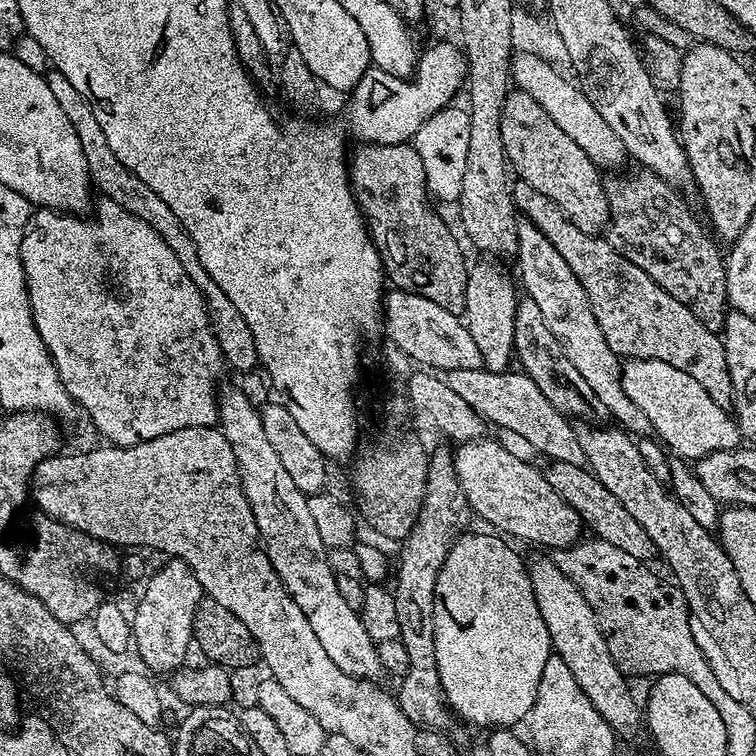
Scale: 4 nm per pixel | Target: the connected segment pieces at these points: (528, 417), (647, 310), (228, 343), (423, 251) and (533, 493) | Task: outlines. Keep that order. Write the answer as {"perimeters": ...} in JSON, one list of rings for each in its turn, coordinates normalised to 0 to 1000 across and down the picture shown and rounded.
{"perimeters":[[[[639,484],[597,487],[586,493],[585,501],[590,511],[595,511],[595,516],[601,516],[601,521],[607,521],[615,529],[616,537],[622,537],[647,562],[656,561],[657,567],[681,569],[701,585],[701,590],[709,593],[716,604],[725,603],[726,610],[774,612],[772,597],[770,590],[765,590],[758,557],[728,537],[728,526],[722,526],[722,521],[706,511],[692,489],[648,492]]],[[[704,262],[698,270],[696,286],[709,296],[712,304],[717,304],[717,308],[722,310],[722,315],[737,327],[739,336],[743,336],[750,351],[763,364],[765,372],[775,384],[783,401],[786,421],[790,422],[791,431],[795,433],[807,463],[815,471],[837,476],[869,476],[881,479],[886,484],[897,484],[897,489],[913,495],[913,500],[922,503],[929,511],[929,516],[934,516],[934,521],[939,521],[939,526],[944,526],[944,532],[950,532],[950,537],[955,537],[959,542],[970,538],[960,463],[956,448],[948,440],[929,431],[929,426],[923,426],[918,414],[907,405],[902,405],[902,399],[897,399],[897,394],[881,389],[881,384],[876,384],[876,378],[870,378],[865,373],[865,368],[860,368],[860,362],[854,362],[854,357],[839,352],[839,347],[833,347],[827,339],[813,333],[803,316],[770,310],[770,304],[765,304],[765,299],[755,296],[726,265]]],[[[69,93],[62,97],[61,104],[66,119],[71,119],[71,130],[77,130],[77,140],[82,140],[82,146],[87,146],[87,156],[93,156],[93,161],[108,188],[108,204],[114,204],[116,226],[122,230],[126,247],[131,253],[134,249],[138,253],[134,255],[142,263],[156,267],[156,272],[161,272],[168,280],[177,283],[177,288],[188,288],[188,294],[200,299],[210,310],[214,320],[220,325],[225,325],[225,331],[230,331],[230,336],[246,357],[251,373],[270,392],[270,401],[275,405],[275,419],[291,454],[298,483],[303,488],[308,487],[312,495],[340,491],[344,475],[341,463],[336,458],[336,444],[331,442],[331,431],[325,431],[325,421],[320,421],[320,415],[315,415],[315,410],[310,410],[310,399],[304,399],[304,394],[299,394],[299,389],[294,389],[294,378],[288,378],[288,373],[283,373],[283,368],[278,368],[278,362],[272,362],[251,310],[235,294],[235,288],[230,288],[225,272],[220,272],[220,267],[214,267],[214,262],[209,262],[209,257],[204,257],[204,251],[198,251],[198,246],[193,246],[176,228],[163,222],[156,214],[156,209],[151,209],[151,204],[140,188],[140,177],[135,177],[135,167],[130,167],[116,132],[108,130],[108,124],[103,124],[103,119],[98,119],[98,114],[93,114],[89,103],[81,95]]],[[[478,189],[471,202],[463,206],[463,242],[484,295],[493,323],[503,331],[509,366],[520,382],[529,382],[577,399],[595,413],[612,414],[616,399],[620,345],[614,345],[614,333],[603,319],[593,296],[566,271],[569,255],[563,241],[563,225],[558,209],[553,209],[544,189],[484,190]]],[[[636,579],[610,586],[602,594],[606,638],[622,664],[626,679],[635,683],[652,700],[716,720],[726,728],[753,725],[769,713],[770,689],[767,681],[742,659],[722,638],[718,623],[709,614],[697,614],[680,606],[680,601],[664,595],[653,579]]]]}

